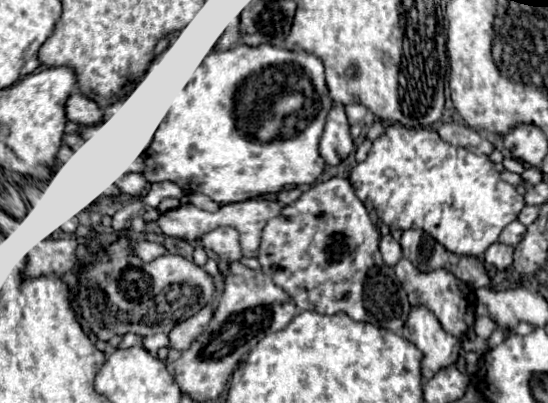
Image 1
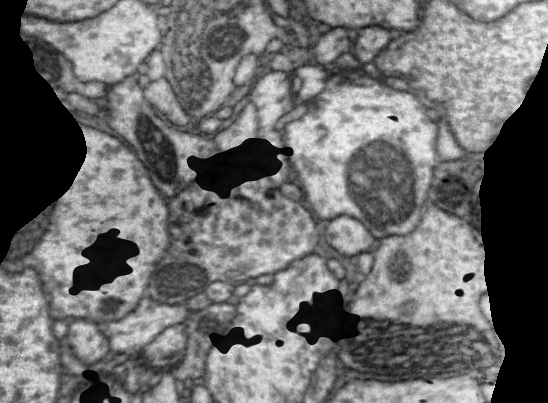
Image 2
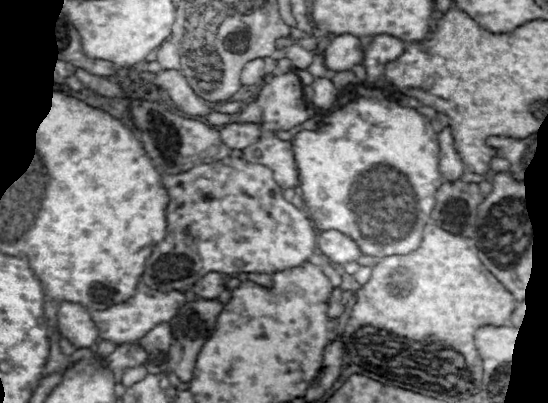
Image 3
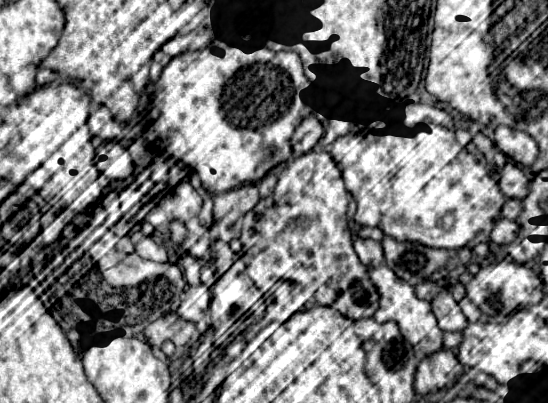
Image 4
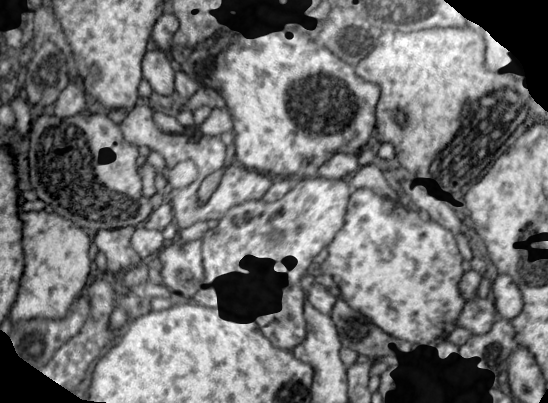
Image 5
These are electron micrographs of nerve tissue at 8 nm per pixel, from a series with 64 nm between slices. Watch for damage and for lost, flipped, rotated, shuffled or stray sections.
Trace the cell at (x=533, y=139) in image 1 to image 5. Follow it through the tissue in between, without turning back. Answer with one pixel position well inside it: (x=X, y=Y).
(x=509, y=301)

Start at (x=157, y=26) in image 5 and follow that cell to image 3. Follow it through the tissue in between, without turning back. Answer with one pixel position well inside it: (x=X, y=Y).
(x=383, y=48)

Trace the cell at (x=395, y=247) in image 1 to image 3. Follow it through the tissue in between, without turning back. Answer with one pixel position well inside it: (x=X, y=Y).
(x=208, y=287)

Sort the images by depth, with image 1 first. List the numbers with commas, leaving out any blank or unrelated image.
1, 2, 3, 4, 5

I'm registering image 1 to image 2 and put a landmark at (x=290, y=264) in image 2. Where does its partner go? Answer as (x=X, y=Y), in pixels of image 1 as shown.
(x=363, y=195)

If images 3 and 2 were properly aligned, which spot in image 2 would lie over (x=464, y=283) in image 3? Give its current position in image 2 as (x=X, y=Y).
(x=459, y=260)

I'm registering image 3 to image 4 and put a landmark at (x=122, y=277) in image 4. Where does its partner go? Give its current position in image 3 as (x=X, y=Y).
(x=229, y=38)

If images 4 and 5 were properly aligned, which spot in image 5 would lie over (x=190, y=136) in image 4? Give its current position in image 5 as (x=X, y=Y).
(x=244, y=99)

